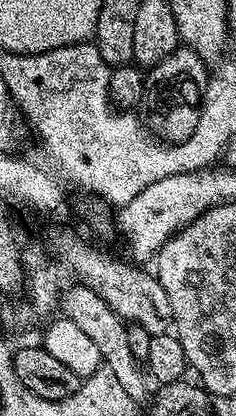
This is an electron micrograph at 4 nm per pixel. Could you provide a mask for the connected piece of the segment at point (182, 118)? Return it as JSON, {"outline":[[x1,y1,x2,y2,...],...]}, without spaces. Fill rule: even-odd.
{"outline":[[183,44,147,71,142,99,142,122,159,141,165,144,184,142,192,135,194,128,198,128,204,87,209,74,209,67,198,56,198,52]]}

